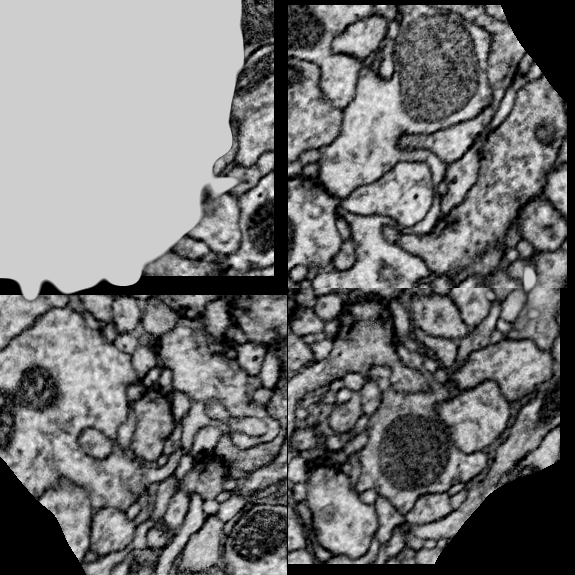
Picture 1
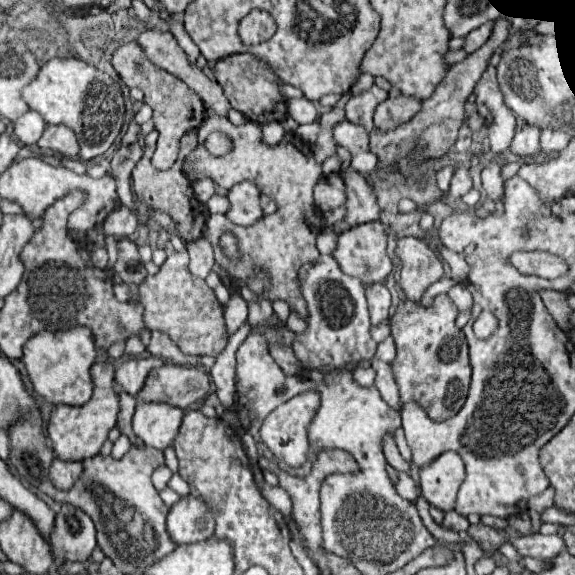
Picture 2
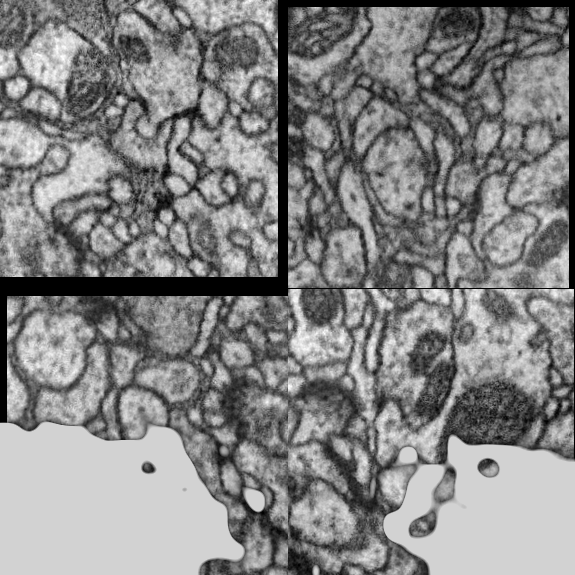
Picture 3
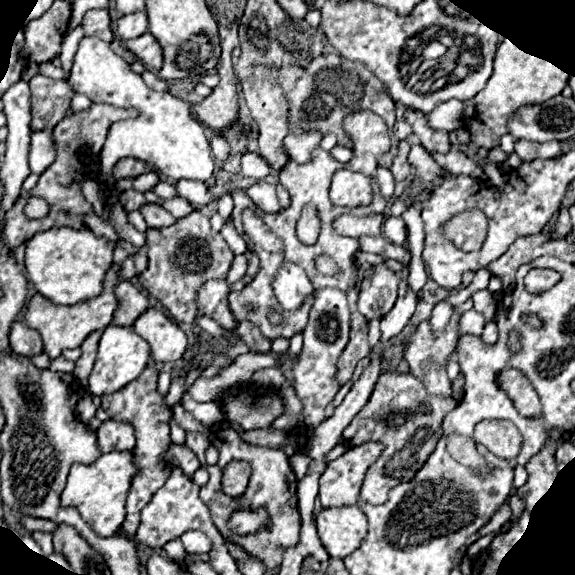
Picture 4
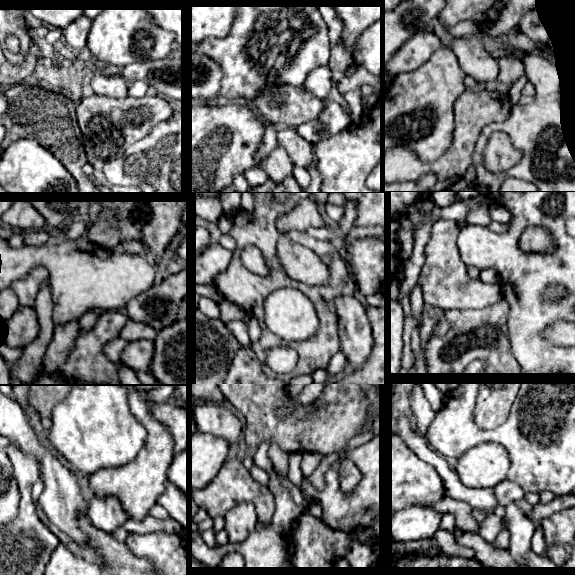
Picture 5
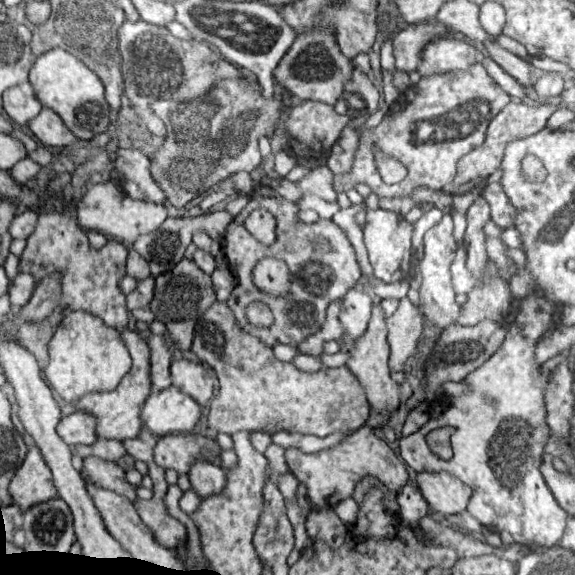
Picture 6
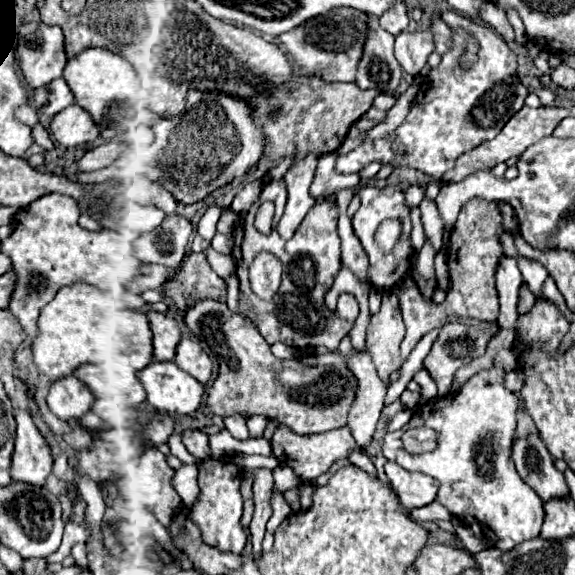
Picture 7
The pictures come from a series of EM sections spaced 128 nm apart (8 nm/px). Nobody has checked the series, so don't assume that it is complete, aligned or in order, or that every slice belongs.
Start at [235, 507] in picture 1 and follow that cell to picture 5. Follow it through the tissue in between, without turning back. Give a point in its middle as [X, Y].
[158, 308]

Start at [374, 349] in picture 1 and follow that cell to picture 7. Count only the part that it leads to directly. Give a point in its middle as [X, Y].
[198, 280]

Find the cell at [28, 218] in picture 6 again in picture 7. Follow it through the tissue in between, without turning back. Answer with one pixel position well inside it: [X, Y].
[3, 216]

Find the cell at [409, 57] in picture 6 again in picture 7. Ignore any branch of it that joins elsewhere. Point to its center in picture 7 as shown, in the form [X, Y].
[412, 51]

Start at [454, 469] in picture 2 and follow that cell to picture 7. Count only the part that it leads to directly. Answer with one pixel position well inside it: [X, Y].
[414, 490]

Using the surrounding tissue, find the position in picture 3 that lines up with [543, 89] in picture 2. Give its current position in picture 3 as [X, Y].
[532, 107]

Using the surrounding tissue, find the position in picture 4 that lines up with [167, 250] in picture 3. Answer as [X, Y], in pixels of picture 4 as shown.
[209, 235]

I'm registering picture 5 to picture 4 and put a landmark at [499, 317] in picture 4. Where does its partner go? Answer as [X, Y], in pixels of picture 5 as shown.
[488, 198]

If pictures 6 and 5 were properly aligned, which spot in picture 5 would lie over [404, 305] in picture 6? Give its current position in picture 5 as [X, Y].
[408, 301]

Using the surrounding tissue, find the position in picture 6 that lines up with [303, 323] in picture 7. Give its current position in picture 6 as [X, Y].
[308, 327]

